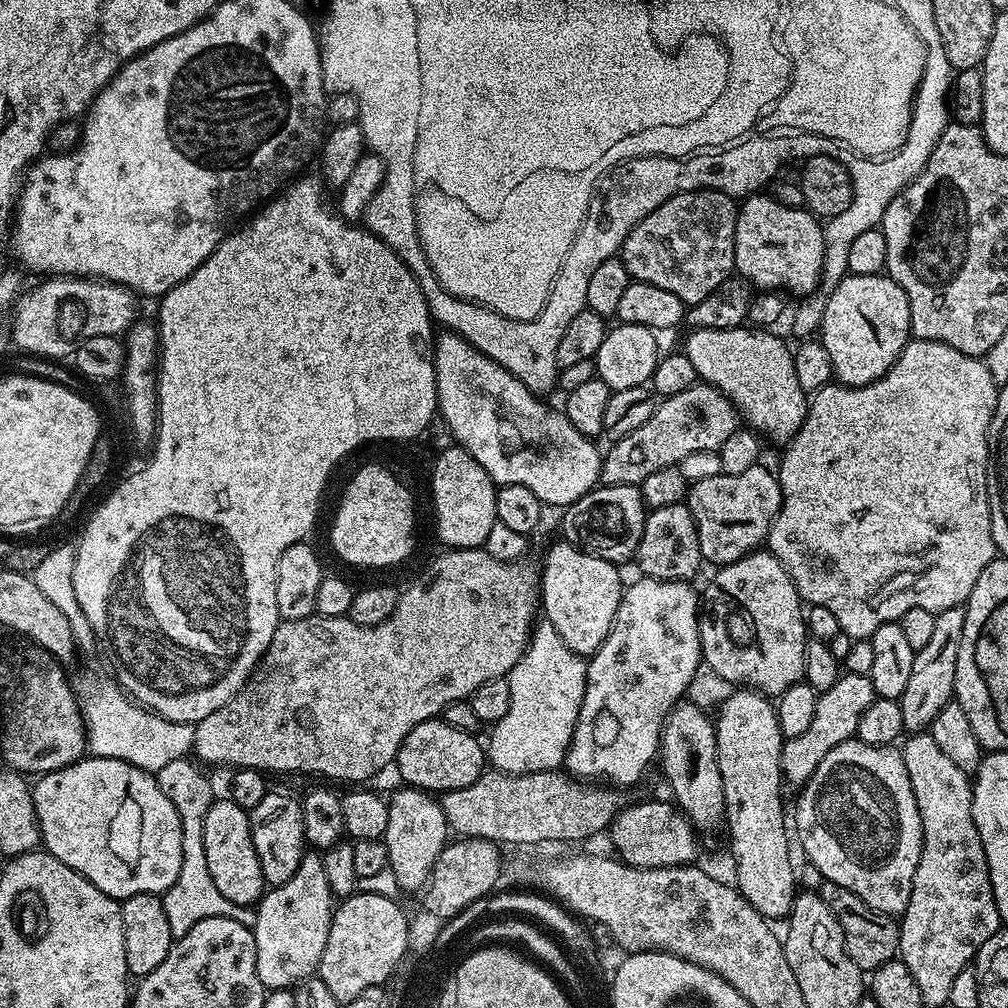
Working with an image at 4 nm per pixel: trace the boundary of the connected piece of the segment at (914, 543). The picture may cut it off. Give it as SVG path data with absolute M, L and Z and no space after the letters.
M909 339L900 352L899 358L890 366L882 378L870 382L866 386L854 386L839 382L829 382L824 387L811 393L808 402L808 413L802 426L787 441L784 457L778 467L778 479L782 502L778 514L768 531L766 541L767 551L782 562L786 574L794 582L801 601L808 606L826 606L826 610L838 618L841 633L852 640L867 640L882 626L880 616L870 616L864 610L874 604L882 594L904 594L914 592L914 586L932 572L940 572L942 578L942 606L932 606L932 612L941 612L951 608L961 607L968 602L970 590L974 590L974 582L982 575L982 570L997 559L996 543L992 533L992 519L988 505L988 465L990 453L988 450L988 427L994 418L998 386L994 378L990 378L990 370L983 359L978 356L967 356L954 346L946 346L933 340Z

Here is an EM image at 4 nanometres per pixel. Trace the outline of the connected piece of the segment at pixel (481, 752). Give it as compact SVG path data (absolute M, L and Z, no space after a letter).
M443 718L427 720L402 742L394 761L394 768L400 771L405 785L410 788L423 788L426 792L443 794L470 786L486 771L486 748L475 740L471 731L464 731L450 725Z

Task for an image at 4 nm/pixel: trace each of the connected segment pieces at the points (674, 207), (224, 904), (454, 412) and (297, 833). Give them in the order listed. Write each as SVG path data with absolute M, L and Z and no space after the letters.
M700 188L696 192L674 194L674 198L666 198L658 210L650 210L650 214L646 214L646 218L642 218L642 222L638 222L630 234L626 234L626 242L620 247L618 259L624 263L632 280L659 286L669 294L675 294L685 306L702 302L706 294L722 286L722 282L736 272L734 234L737 211L737 201L717 188Z
M185 758L167 763L154 774L162 794L166 794L170 802L174 802L174 810L178 810L178 818L182 822L182 869L179 870L178 881L162 896L173 939L185 937L204 918L230 916L246 925L251 925L254 920L253 911L247 905L234 904L219 893L218 886L207 869L206 841L202 839L202 826L206 822L206 810L210 810L214 793L211 782L200 773L199 767L201 768L199 763Z
M447 330L441 331L435 337L434 343L436 345L436 406L439 415L444 415L444 420L448 423L448 428L452 431L452 436L457 445L467 450L484 467L486 474L490 474L490 478L498 485L517 484L518 486L526 486L527 489L532 490L540 503L544 506L549 504L560 504L559 506L567 506L573 504L578 498L582 498L586 493L592 491L601 483L600 478L600 461L602 459L601 449L596 449L591 439L584 436L573 426L564 415L559 407L551 408L548 404L543 404L543 399L538 398L537 393L530 391L525 384L519 380L514 374L510 374L502 366L498 366L496 362L489 359L477 350L470 342L466 342L456 332Z
M269 790L248 812L250 834L254 838L254 850L258 850L258 862L262 862L265 885L275 886L290 882L306 854L304 831L302 830L302 806L297 797L284 792Z

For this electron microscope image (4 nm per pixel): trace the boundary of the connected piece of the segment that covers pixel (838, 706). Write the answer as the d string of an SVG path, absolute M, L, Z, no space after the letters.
M844 672L830 690L819 693L818 706L814 706L814 718L810 722L809 728L803 734L798 734L798 738L785 740L782 746L782 758L780 759L780 770L785 781L793 784L796 790L803 788L804 784L818 770L818 762L834 750L842 742L853 739L856 736L858 726L862 718L868 713L871 704L877 703L878 697L871 676Z

